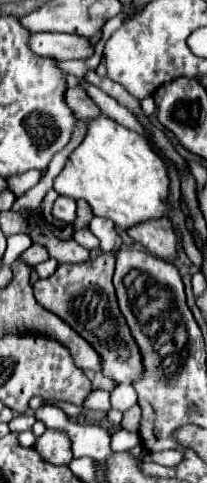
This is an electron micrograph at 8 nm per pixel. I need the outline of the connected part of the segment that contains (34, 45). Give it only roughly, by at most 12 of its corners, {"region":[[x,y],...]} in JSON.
{"region":[[34,34],[30,48],[58,60],[90,58],[94,46],[78,34]]}

